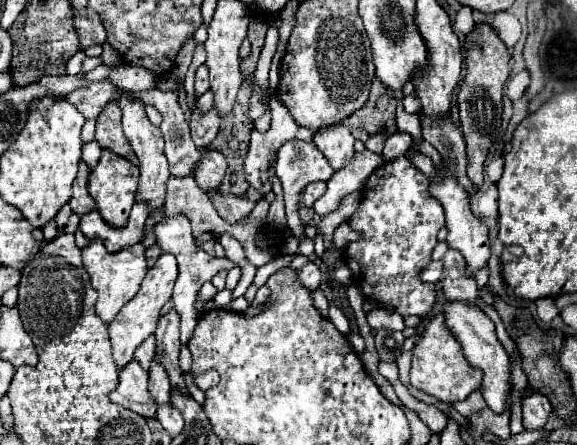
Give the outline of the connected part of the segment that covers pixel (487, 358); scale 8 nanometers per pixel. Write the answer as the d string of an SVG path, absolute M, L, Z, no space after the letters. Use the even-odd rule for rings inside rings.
M456 301L444 303L444 317L446 317L444 325L460 341L468 363L484 373L482 383L480 383L480 393L484 395L486 405L492 411L502 413L504 401L508 397L508 385L510 385L510 359L508 359L506 349L502 347L502 343L496 337L496 327L494 327L492 319L486 313L482 313L478 307L468 307L468 303L456 303Z

